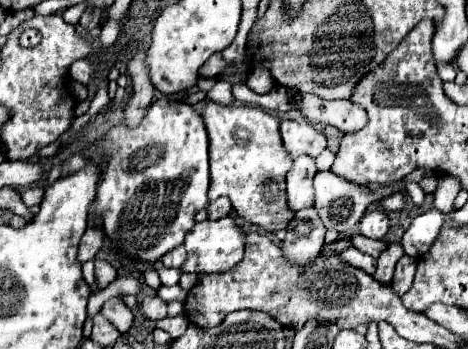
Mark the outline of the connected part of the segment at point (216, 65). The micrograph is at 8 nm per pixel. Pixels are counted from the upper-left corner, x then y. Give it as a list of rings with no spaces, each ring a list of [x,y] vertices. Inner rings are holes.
[[[214,54],[210,60],[206,60],[206,64],[202,66],[202,70],[198,70],[198,72],[200,72],[200,76],[216,78],[224,68],[226,68],[226,62],[222,60],[222,56],[220,54]]]

